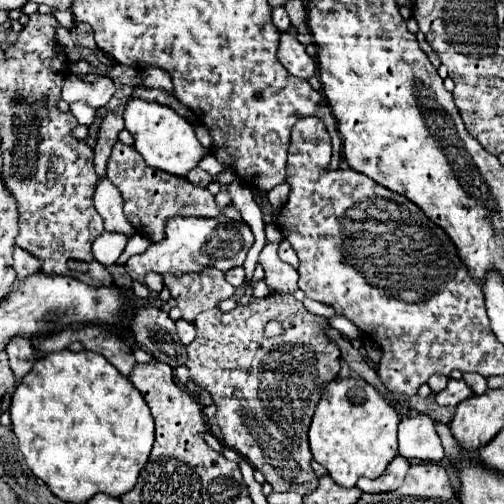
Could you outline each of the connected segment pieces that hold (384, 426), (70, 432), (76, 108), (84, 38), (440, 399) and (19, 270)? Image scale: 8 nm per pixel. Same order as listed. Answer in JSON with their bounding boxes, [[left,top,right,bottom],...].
[[309,378,397,488],[9,350,155,502],[71,102,95,126],[75,22,97,50],[435,378,473,406],[13,246,39,280]]

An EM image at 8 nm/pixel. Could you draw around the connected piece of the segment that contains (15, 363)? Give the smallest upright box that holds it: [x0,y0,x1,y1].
[5,336,35,380]

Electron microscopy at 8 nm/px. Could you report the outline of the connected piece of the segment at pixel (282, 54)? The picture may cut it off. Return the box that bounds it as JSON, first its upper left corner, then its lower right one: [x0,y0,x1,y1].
[279,32,317,80]

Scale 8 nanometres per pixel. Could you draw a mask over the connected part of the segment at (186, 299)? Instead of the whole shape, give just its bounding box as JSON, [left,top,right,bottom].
[163,268,235,322]

